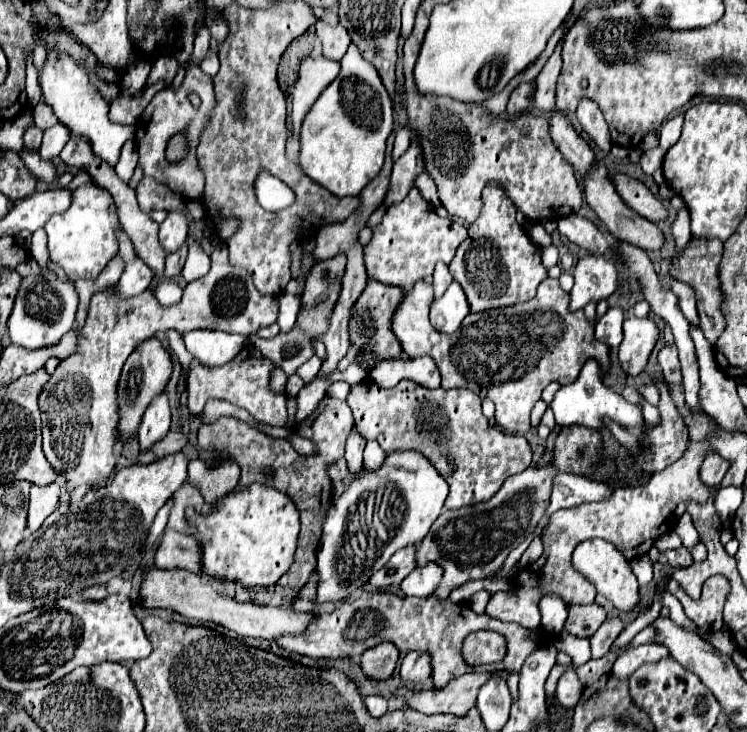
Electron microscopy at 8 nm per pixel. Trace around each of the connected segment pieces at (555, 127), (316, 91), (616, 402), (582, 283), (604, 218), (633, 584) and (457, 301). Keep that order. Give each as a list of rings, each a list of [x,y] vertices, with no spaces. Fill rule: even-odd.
[[[555,112],[549,122],[551,122],[551,138],[557,144],[559,152],[577,170],[577,174],[581,178],[585,178],[587,170],[591,170],[591,166],[595,166],[595,154],[593,154],[591,146],[587,144],[587,140],[583,140],[575,132],[571,122],[561,112]]]
[[[323,56],[307,58],[301,62],[299,82],[293,92],[293,112],[291,112],[291,124],[293,124],[295,138],[299,138],[299,126],[303,124],[307,110],[311,110],[319,94],[335,80],[339,70],[341,70],[339,62],[323,60]]]
[[[587,360],[583,364],[583,370],[579,372],[579,378],[567,386],[561,386],[553,398],[553,402],[549,404],[549,408],[555,414],[555,420],[559,426],[571,426],[571,424],[581,424],[587,428],[595,428],[601,430],[605,428],[605,418],[609,418],[611,422],[619,424],[621,428],[633,428],[639,426],[641,432],[645,432],[645,420],[641,414],[641,402],[639,404],[631,404],[627,402],[621,394],[617,394],[611,386],[607,386],[603,382],[603,370],[599,368],[597,362]]]
[[[583,256],[577,262],[573,276],[575,286],[571,290],[571,310],[581,310],[593,300],[605,300],[617,288],[617,270],[609,256]]]
[[[597,162],[597,168],[585,178],[585,198],[589,202],[589,206],[595,210],[595,214],[599,216],[599,220],[605,224],[605,228],[609,230],[611,236],[615,236],[621,242],[639,246],[643,250],[661,250],[665,244],[665,236],[661,232],[661,228],[655,222],[649,222],[647,218],[635,214],[633,210],[627,208],[627,204],[619,198],[619,194],[613,188],[613,182],[607,176],[607,168],[603,162]]]
[[[585,540],[581,542],[575,552],[573,552],[573,560],[571,560],[577,570],[589,580],[593,582],[595,590],[599,594],[603,594],[615,608],[629,612],[633,606],[639,604],[639,586],[637,586],[637,578],[629,566],[629,560],[611,544],[605,540]]]
[[[453,282],[447,288],[447,292],[441,298],[437,298],[431,306],[433,326],[445,334],[455,332],[467,314],[469,314],[469,302],[463,288],[457,282]]]

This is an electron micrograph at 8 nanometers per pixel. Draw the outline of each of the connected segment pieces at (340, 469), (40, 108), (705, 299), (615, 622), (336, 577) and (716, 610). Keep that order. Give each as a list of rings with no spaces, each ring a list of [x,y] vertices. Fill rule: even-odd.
[[[338,460],[338,463],[332,464],[329,467],[329,476],[333,478],[333,480],[345,480],[347,478],[347,475],[349,474],[349,471],[347,469],[347,464],[345,460]],[[337,470],[337,472],[335,472]]]
[[[39,102],[39,104],[33,108],[33,118],[35,125],[43,131],[58,122],[52,109],[49,108],[45,102]]]
[[[693,238],[691,244],[673,258],[669,272],[691,284],[695,294],[697,294],[697,312],[699,312],[699,328],[703,330],[705,338],[711,342],[711,346],[715,346],[715,342],[719,340],[719,334],[723,334],[727,320],[723,318],[723,290],[719,290],[719,262],[723,258],[723,242],[719,239],[697,240]]]
[[[619,618],[607,620],[593,636],[591,636],[591,658],[601,658],[609,652],[613,640],[623,630],[623,622]]]
[[[413,450],[387,454],[379,470],[355,476],[349,488],[329,508],[323,524],[317,552],[317,602],[325,604],[349,598],[349,594],[361,588],[373,572],[383,568],[399,548],[419,544],[441,514],[448,493],[449,486],[435,466]],[[401,464],[419,466],[407,470]]]
[[[719,574],[715,578],[709,578],[703,586],[703,596],[701,596],[699,602],[691,600],[673,578],[665,580],[665,590],[675,594],[681,600],[681,604],[685,608],[685,614],[699,628],[703,628],[707,632],[713,632],[713,630],[719,630],[723,626],[723,604],[725,604],[727,594],[729,594],[727,578],[723,578]]]

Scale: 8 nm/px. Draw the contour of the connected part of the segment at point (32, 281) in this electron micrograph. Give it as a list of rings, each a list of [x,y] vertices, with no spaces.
[[[43,272],[39,276],[23,278],[11,318],[9,318],[9,336],[13,344],[23,348],[41,348],[59,342],[59,338],[73,328],[77,312],[77,292],[71,282],[61,282],[55,272]]]

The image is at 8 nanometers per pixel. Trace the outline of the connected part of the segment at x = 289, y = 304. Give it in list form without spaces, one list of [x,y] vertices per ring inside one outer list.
[[[287,292],[281,294],[279,296],[279,318],[277,318],[277,324],[281,326],[283,334],[293,330],[297,312],[299,312],[299,296],[293,296],[293,294],[287,294]]]

